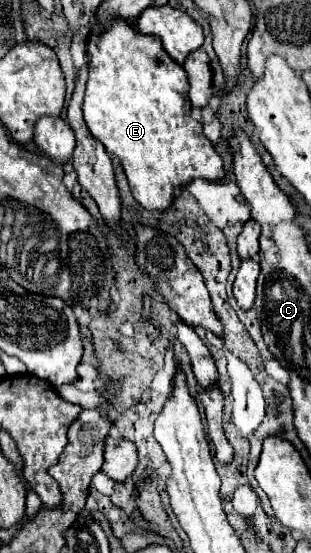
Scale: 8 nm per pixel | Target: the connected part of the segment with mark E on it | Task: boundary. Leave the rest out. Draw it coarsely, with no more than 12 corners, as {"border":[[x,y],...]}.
{"border":[[124,21],[88,37],[84,121],[134,199],[224,179],[188,79]]}

